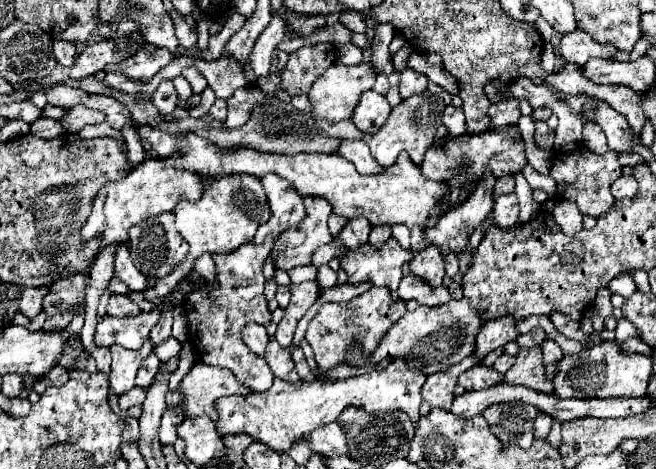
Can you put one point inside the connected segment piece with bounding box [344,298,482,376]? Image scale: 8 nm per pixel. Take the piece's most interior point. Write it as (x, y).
(430, 339)

